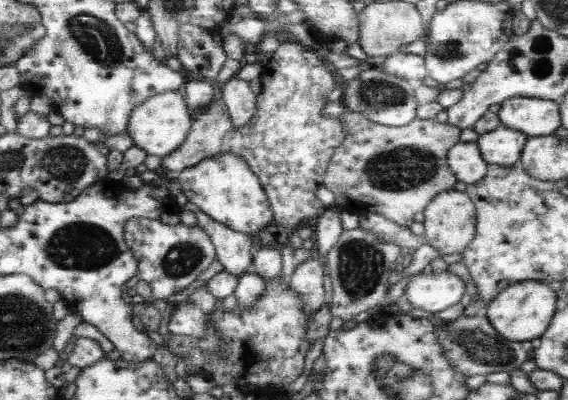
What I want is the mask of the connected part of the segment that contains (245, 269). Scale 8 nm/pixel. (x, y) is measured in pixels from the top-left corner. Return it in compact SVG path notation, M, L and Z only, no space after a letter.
M197 211L197 225L209 232L213 244L217 247L217 260L222 263L224 270L238 277L252 271L252 245L250 235L235 232L225 223L216 221L212 216Z

